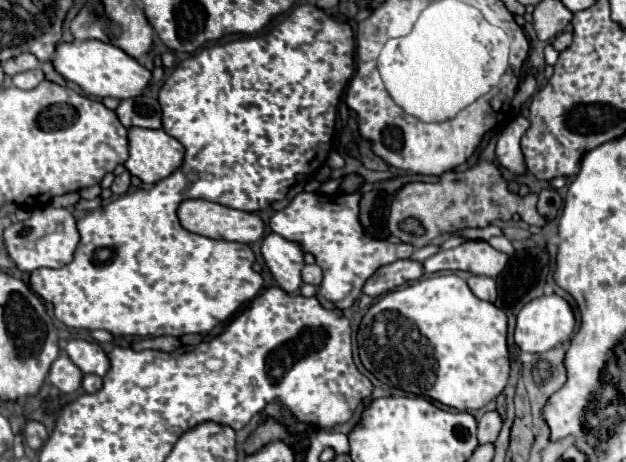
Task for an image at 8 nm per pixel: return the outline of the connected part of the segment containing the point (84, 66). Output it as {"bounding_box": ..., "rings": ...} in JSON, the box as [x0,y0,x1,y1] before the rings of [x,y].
{"bounding_box":[54,40,152,100],"rings":[[[74,40],[74,42],[62,42],[56,46],[56,58],[54,58],[54,68],[70,82],[78,84],[84,92],[98,96],[98,98],[116,98],[116,100],[126,100],[126,98],[136,98],[140,96],[150,78],[152,72],[144,68],[136,58],[128,56],[124,50],[120,50],[114,44],[104,44],[100,40]]]}

